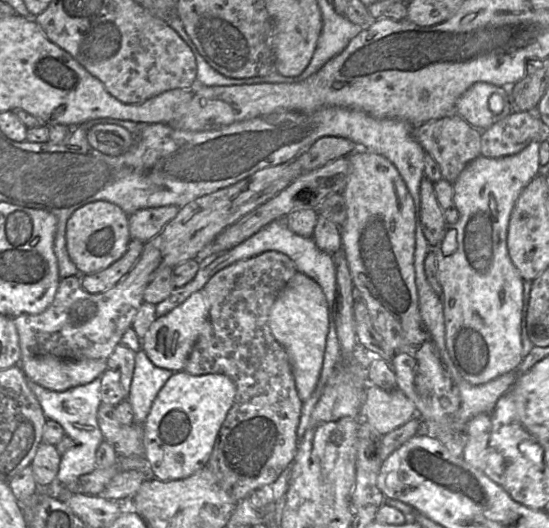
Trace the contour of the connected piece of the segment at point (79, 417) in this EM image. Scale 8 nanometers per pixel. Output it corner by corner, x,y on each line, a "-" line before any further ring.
101,377
88,384
76,386
63,392
46,389
33,381
28,381
28,385
39,401
47,419
61,424
66,435
73,440
73,445
61,455
57,481
60,484
70,484
80,476
94,471
97,467
96,451
104,440
97,419
98,409
102,403

